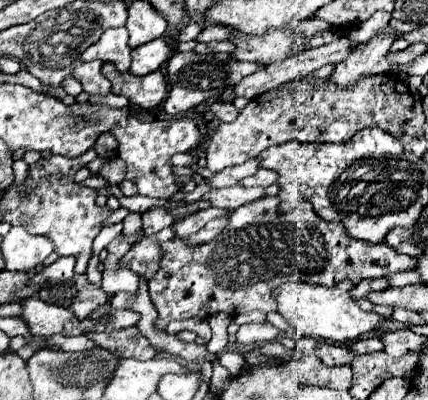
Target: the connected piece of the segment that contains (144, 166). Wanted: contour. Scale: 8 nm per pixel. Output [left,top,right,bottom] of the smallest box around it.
[112,113,202,199]

